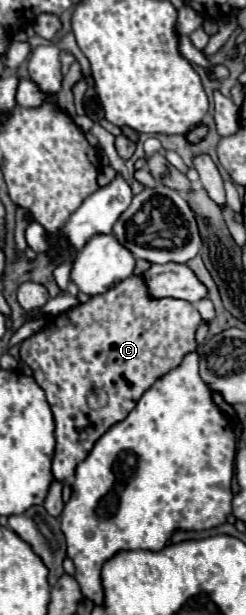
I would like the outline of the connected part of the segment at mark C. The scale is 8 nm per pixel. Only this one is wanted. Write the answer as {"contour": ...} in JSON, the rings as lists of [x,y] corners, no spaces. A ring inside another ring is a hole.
{"contour":[[[132,275],[132,277],[124,279],[124,281],[120,281],[118,285],[110,287],[106,293],[92,297],[88,303],[82,303],[82,305],[74,307],[74,309],[68,309],[68,311],[62,313],[62,315],[50,317],[48,323],[46,323],[46,327],[44,327],[42,331],[38,331],[36,335],[32,335],[32,337],[28,337],[26,341],[22,341],[22,345],[20,345],[20,359],[34,371],[34,379],[36,379],[36,383],[44,389],[46,399],[48,399],[48,403],[50,403],[50,409],[52,409],[52,413],[54,413],[54,423],[56,423],[56,431],[54,431],[54,435],[56,435],[56,449],[54,449],[54,461],[52,461],[52,475],[54,475],[56,481],[64,483],[66,477],[72,477],[74,471],[76,471],[76,467],[78,467],[78,463],[82,463],[82,461],[88,457],[88,453],[90,453],[90,449],[94,447],[94,443],[96,443],[112,425],[116,425],[118,421],[124,421],[124,419],[128,417],[128,413],[136,407],[134,397],[142,397],[142,395],[154,385],[156,379],[160,379],[160,377],[164,377],[168,371],[176,369],[176,367],[182,363],[182,359],[184,359],[190,351],[196,349],[194,333],[196,333],[196,329],[198,329],[200,323],[202,323],[200,313],[194,309],[192,303],[182,301],[182,299],[170,299],[170,297],[166,297],[166,299],[150,299],[148,293],[146,293],[146,285],[144,285],[142,277]],[[88,401],[98,401],[98,409],[92,409],[92,407],[88,405]]]}

